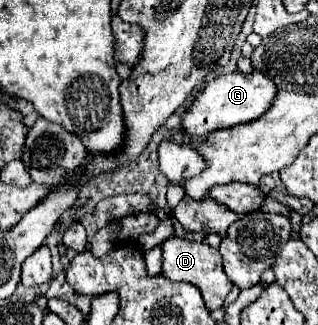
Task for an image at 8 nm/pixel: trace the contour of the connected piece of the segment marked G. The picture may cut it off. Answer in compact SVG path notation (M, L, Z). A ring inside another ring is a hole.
M239 70L233 74L223 74L209 82L207 88L195 98L193 106L183 116L183 128L189 134L205 136L221 128L231 128L249 120L257 120L269 110L269 104L273 104L275 94L277 86L273 84L273 80L269 80L265 74L257 70L253 70L251 74L243 74Z

